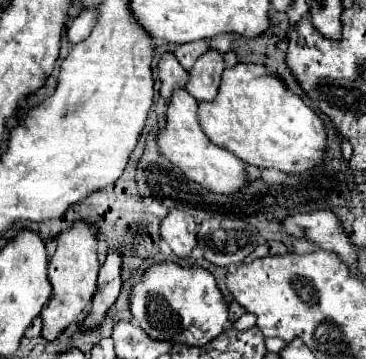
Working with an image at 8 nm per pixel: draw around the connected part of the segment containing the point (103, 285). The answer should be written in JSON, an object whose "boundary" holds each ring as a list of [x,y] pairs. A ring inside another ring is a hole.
{"boundary":[[[117,248],[109,250],[99,270],[97,292],[93,296],[93,308],[89,310],[85,318],[85,326],[95,328],[103,320],[109,306],[117,300],[119,290],[121,290],[121,262],[123,262],[123,252]]]}

